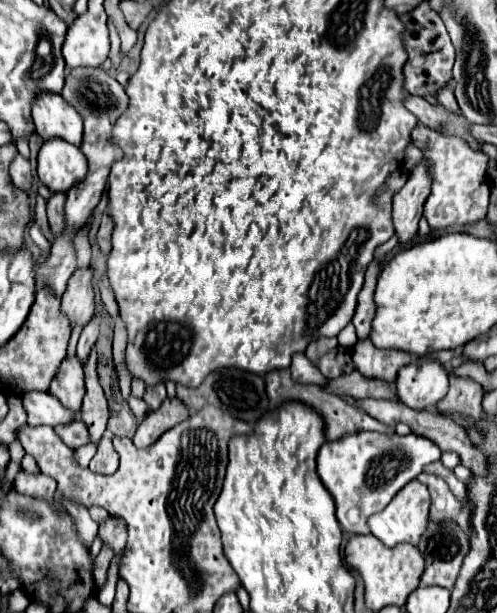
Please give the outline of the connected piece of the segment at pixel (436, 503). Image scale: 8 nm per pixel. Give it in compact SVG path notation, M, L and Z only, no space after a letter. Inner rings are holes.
M420 474L418 480L430 490L430 498L432 498L432 506L430 506L430 518L432 520L454 520L456 524L460 524L466 532L468 532L468 518L470 518L470 506L458 502L450 488L446 486L446 482L438 476L432 474Z

